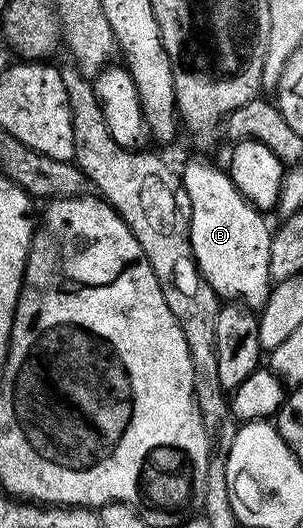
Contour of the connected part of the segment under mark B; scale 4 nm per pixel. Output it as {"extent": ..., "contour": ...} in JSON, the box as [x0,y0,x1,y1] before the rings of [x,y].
{"extent":[182,159,273,309],"contour":[[[195,159],[187,168],[182,168],[183,188],[189,193],[191,202],[191,244],[199,271],[220,300],[230,301],[252,309],[262,309],[270,296],[273,280],[269,273],[272,228],[267,228],[264,216],[237,189],[230,174],[203,159]]]}

